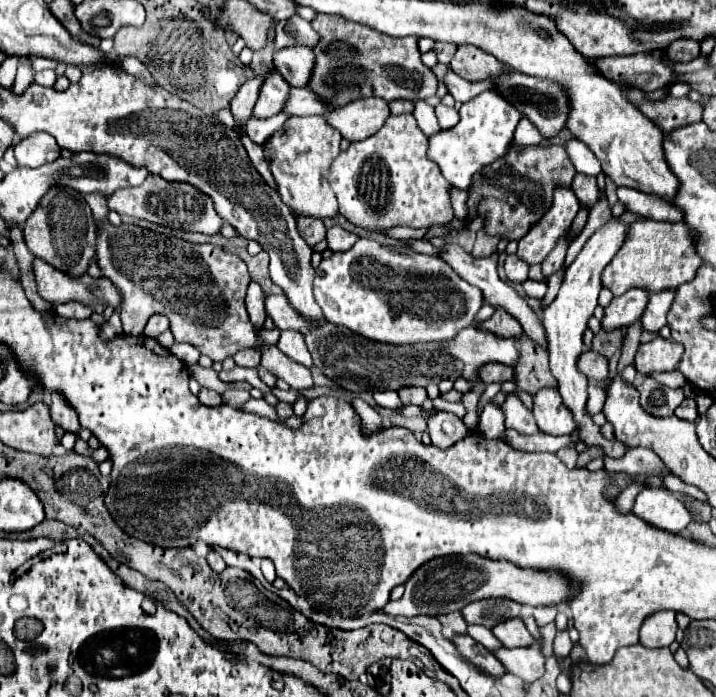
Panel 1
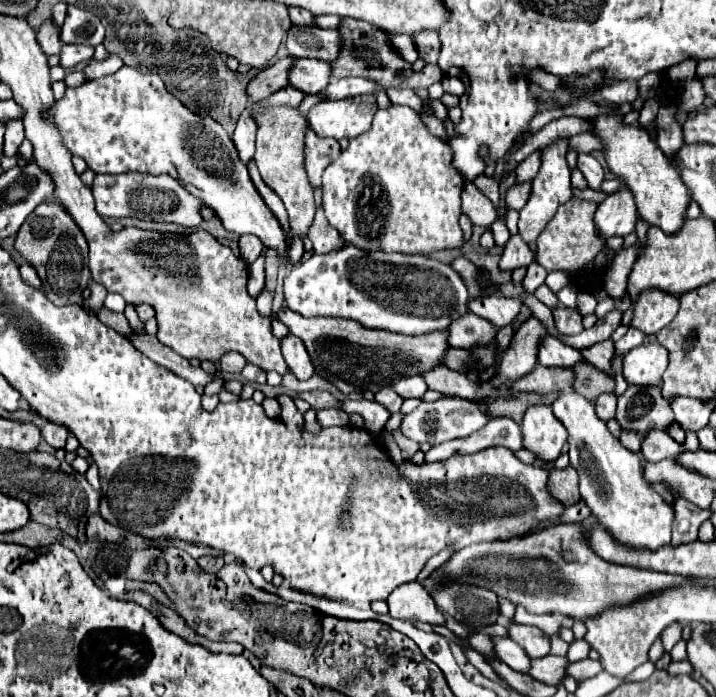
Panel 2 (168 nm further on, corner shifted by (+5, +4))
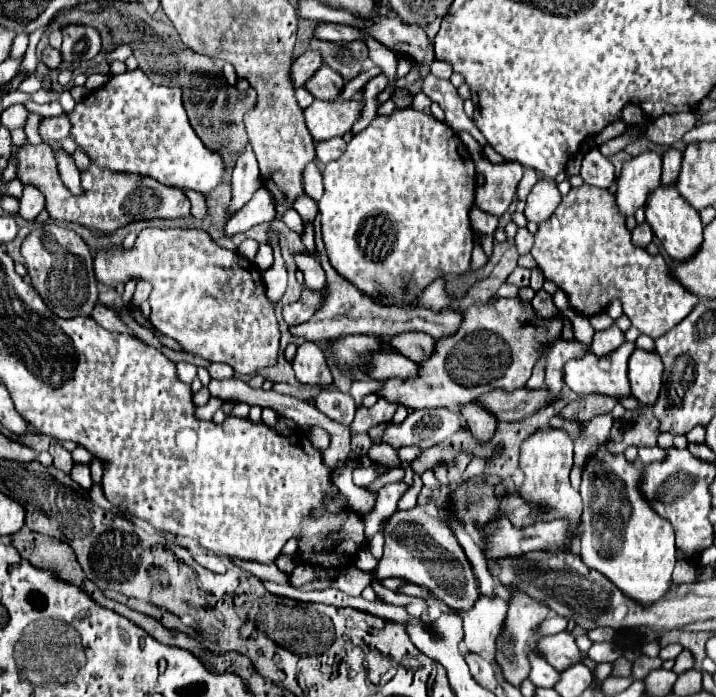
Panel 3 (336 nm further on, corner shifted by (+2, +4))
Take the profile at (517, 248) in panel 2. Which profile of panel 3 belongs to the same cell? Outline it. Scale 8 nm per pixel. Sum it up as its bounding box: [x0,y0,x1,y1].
[516,228,532,254]

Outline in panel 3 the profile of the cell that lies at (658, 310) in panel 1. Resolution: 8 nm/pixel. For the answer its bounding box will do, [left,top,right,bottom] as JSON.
[564,342,636,400]

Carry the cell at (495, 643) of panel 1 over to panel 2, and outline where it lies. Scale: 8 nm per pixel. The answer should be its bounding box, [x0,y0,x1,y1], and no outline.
[491,636,529,672]

